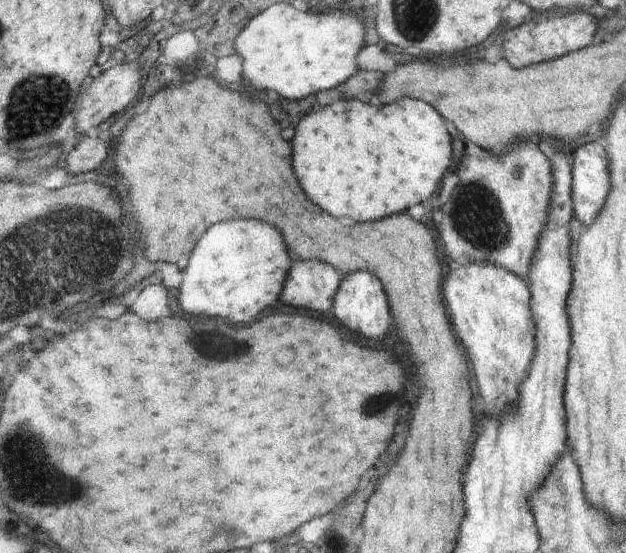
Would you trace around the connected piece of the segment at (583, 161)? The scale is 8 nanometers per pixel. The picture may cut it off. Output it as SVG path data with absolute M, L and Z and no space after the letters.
M584 144L574 154L569 153L573 176L572 181L572 206L575 217L584 227L590 226L600 211L603 209L606 194L610 190L610 174L608 174L608 154L600 144Z

